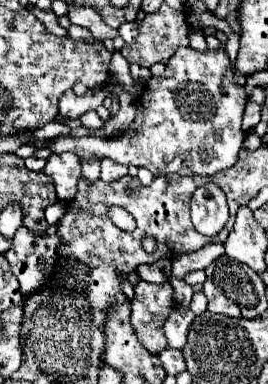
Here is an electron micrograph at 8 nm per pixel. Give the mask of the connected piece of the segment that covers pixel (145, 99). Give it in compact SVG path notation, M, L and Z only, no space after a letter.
M179 47L169 59L165 73L145 83L143 93L137 99L137 117L127 131L107 139L57 137L51 143L31 143L49 147L53 153L73 151L87 161L101 161L107 157L125 165L145 167L155 177L167 173L211 177L237 161L245 139L245 131L241 129L243 109L245 89L237 85L225 51L199 53L189 47Z

